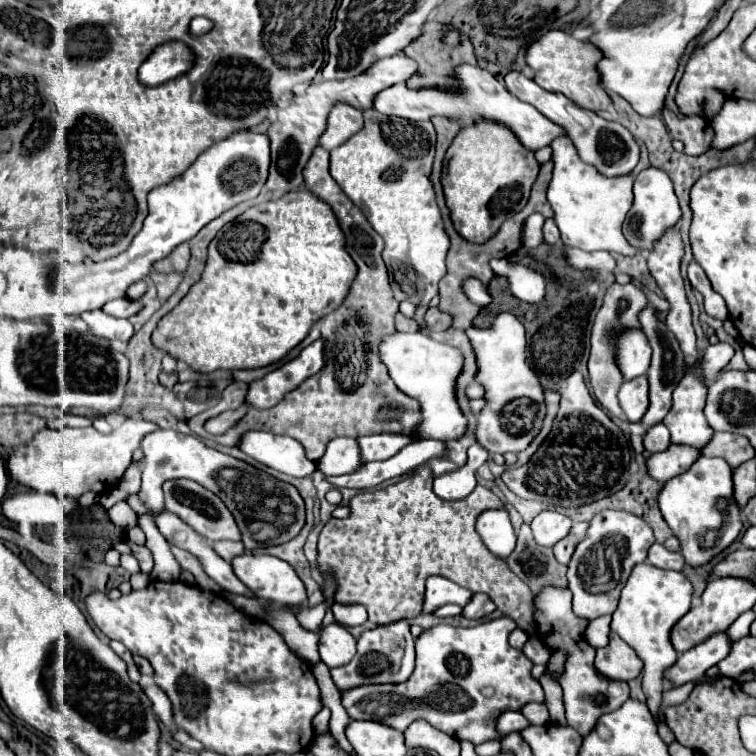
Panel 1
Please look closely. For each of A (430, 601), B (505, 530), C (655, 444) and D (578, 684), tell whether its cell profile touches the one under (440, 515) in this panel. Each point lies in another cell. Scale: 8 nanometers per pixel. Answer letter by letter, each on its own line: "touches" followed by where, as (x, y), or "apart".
A: touches (444, 578)
B: touches (482, 539)
C: apart
D: touches (533, 614)

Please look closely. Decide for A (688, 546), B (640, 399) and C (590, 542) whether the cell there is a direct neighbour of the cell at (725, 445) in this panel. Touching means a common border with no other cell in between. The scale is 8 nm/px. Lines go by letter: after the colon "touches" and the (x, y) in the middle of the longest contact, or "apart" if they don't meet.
A: touches (719, 457)
B: apart
C: apart

